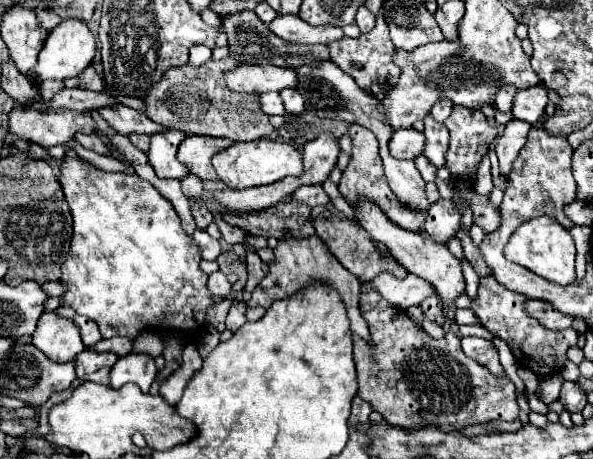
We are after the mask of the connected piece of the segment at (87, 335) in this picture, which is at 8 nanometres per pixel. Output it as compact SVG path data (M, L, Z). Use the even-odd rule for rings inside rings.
M74 316L74 324L80 328L80 336L82 336L82 342L86 346L92 346L96 344L102 336L98 332L98 326L96 322L92 322L90 318L84 318L84 316Z

